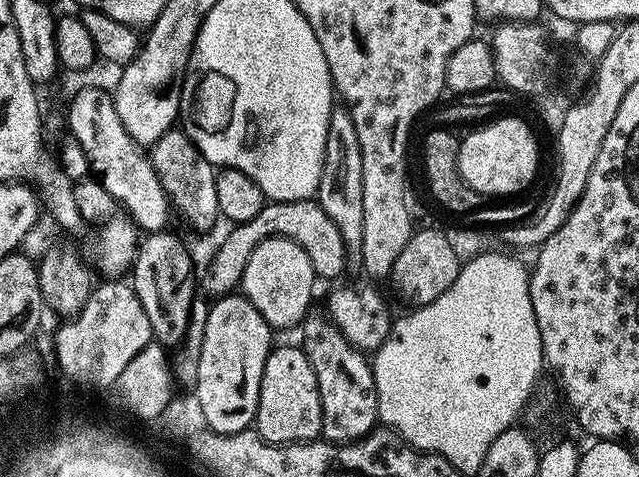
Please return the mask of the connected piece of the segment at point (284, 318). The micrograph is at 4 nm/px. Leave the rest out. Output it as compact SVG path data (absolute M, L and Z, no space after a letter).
M265 239L252 253L242 274L240 291L272 329L297 328L306 318L316 276L304 249L287 239Z

